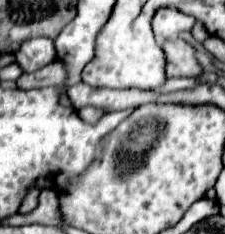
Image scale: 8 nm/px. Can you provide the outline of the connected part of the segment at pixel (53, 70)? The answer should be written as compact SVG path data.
M53 60L51 64L35 70L35 72L25 72L21 74L21 78L17 80L17 86L23 90L29 88L45 88L45 86L59 86L63 84L67 78L65 68L59 60Z

